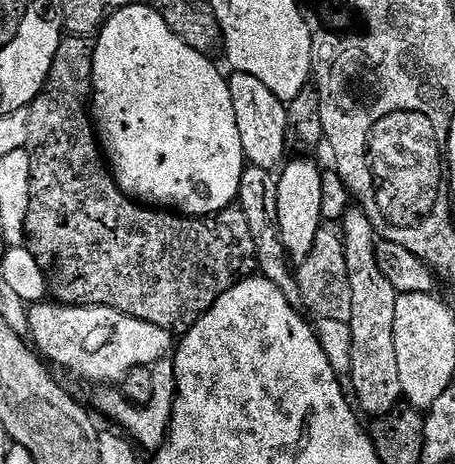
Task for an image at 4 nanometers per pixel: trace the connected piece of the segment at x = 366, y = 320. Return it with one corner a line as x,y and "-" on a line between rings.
351,208
346,211
340,223
340,237
344,244
344,260
348,260
348,272
352,284
352,320
349,322
352,328
352,372
348,375
348,382
354,385
353,397
358,397
357,405
362,405
361,413
369,416
381,416
392,412
403,401
400,388
400,367
396,365
396,336
394,325
396,324
396,300
398,293
392,288
388,276
380,270
380,264
376,260
376,235
374,225
361,208

